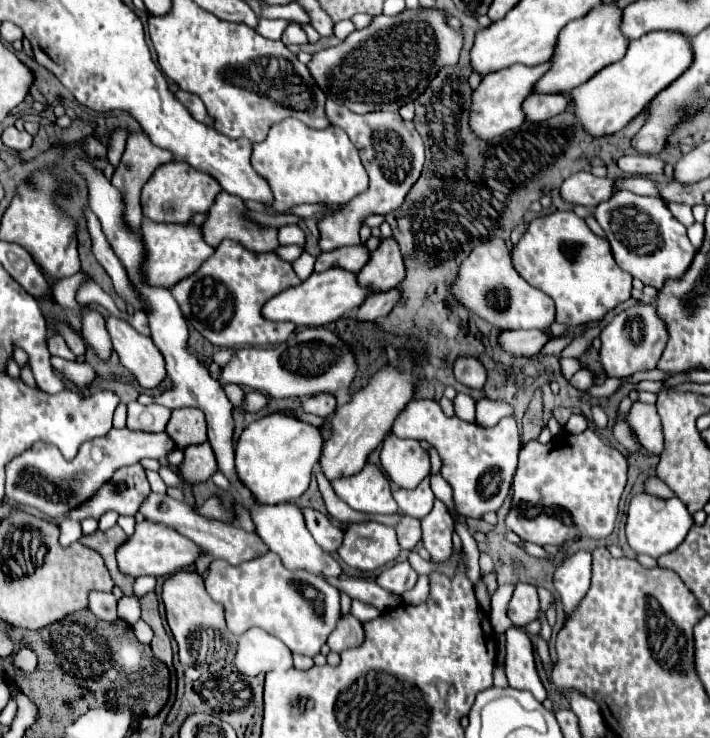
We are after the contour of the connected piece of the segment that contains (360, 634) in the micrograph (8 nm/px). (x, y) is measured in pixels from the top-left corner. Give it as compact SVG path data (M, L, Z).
M342 615L336 629L328 637L328 645L332 651L344 651L358 647L364 641L364 629L362 623L352 615Z

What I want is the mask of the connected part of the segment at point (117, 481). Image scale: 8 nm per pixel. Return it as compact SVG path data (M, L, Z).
M130 465L120 471L82 507L74 509L70 515L78 521L86 517L102 517L106 511L116 511L118 515L136 515L140 505L146 501L150 485L142 465Z

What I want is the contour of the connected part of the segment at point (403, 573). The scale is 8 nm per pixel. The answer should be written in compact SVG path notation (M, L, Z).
M408 561L396 563L394 567L382 571L382 573L376 577L376 583L378 583L382 589L394 593L394 595L402 595L402 593L406 591L406 587L408 587L408 585L416 585L416 581L418 581L418 575L414 573L414 569L410 567Z

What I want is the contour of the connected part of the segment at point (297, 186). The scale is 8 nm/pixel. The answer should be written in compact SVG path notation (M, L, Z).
M284 119L280 123L276 123L266 141L262 143L254 143L254 151L252 151L252 167L266 179L270 181L272 193L274 193L274 203L270 205L276 211L284 211L292 205L300 205L300 203L324 203L324 205L344 205L346 201L350 201L352 197L356 197L356 193L362 193L368 187L368 175L366 169L356 153L356 147L352 145L352 141L348 139L348 135L338 129L338 127L326 127L326 129L310 129L306 125L302 125L302 121L296 119Z

